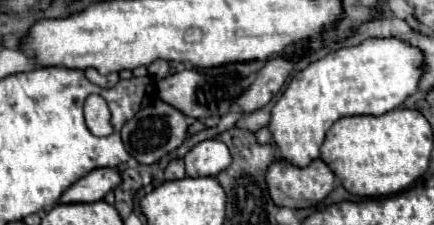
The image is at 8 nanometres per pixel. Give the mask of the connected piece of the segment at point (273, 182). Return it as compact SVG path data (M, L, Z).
M275 159L269 165L269 171L267 171L269 195L271 195L271 199L273 199L273 203L277 207L299 209L299 207L317 205L333 191L333 183L335 183L335 175L321 159L315 159L311 165L307 165L303 169L297 169L295 165L291 165L291 163L283 161L283 159Z

